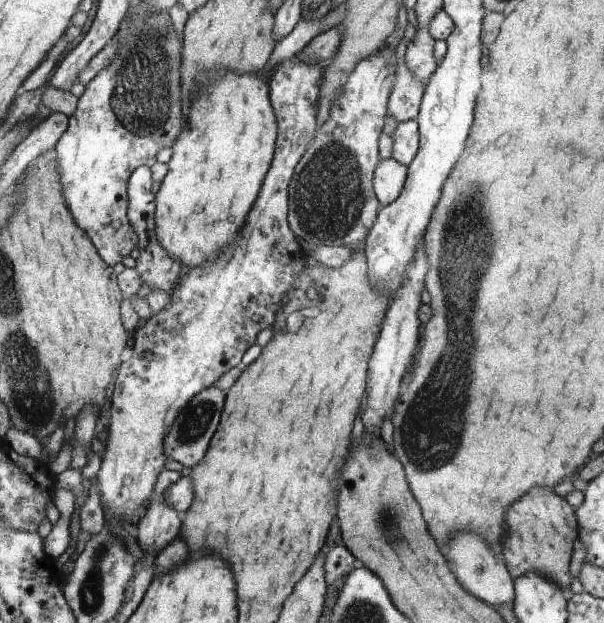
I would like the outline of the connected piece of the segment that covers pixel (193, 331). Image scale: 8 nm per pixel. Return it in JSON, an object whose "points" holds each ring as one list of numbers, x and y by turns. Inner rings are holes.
{"points":[[295,56,292,57,292,59,288,59,288,61,284,61,284,63,282,63,282,65,280,65,271,74,270,86,274,109,277,110,278,125,281,126,280,133,278,133,278,153,276,153,276,157,274,157,273,161,274,165,271,165,270,173,268,173,268,177,266,177,266,185,262,187,262,193,260,193,260,197,258,197,258,201,256,201,254,209,250,211,250,221,246,223,246,229,241,232,242,235,238,235,238,237,236,237,238,241,234,239,233,244,227,246,230,247,230,249,222,255,222,259,220,259,220,256,215,256,214,261,210,261,209,264,205,264,201,267,201,269,194,269,194,271,190,271,187,274,182,274,179,284,174,289,174,294,171,295,170,303,168,303,168,305,166,305,160,312,152,315,152,319,142,322,136,332,132,335,132,356,128,359,128,361,120,365,114,379,114,383,111,386,109,401,107,403,110,418,109,424,105,428,106,439,103,444,103,457,101,458,100,467,94,479,94,481,100,485,101,503,105,505,105,515,108,515,107,519,104,520,105,529,103,531,106,531,106,535,108,535,110,539,100,543,100,547,102,547,102,551,104,551,104,553,108,550,108,547,118,545,118,548,126,549,130,555,136,555,137,548,141,542,139,534,136,537,131,537,128,533,127,536,124,537,119,536,118,532,119,529,126,531,125,529,128,527,139,531,141,521,145,520,145,516,149,512,149,503,152,501,152,493,154,492,159,478,161,477,166,461,169,460,165,455,165,440,170,434,170,431,173,429,174,423,177,423,178,417,185,411,186,407,190,405,190,401,192,401,194,397,198,396,198,393,202,393,202,391,214,386,226,373,236,368,236,365,242,361,242,355,246,353,246,350,256,344,256,335,258,335,260,331,266,328,273,328,284,297,292,290,292,287,294,287,294,281,296,281,300,271,304,271,304,259,306,256,303,253,302,248,300,247,300,241,298,241,297,238,299,233,294,233,289,223,290,213,288,213,288,211,290,211,290,209,288,209,288,197,290,197,290,195,288,195,288,191,290,191,290,189,288,189,288,187,290,187,290,181,292,181,292,177,294,177,296,165,300,163,300,159,302,159,302,157,305,157,306,147,308,147,311,141,313,141,314,134,316,133,316,127,318,127,318,115,320,115,321,112,322,85,325,84,327,63,328,62,323,63,322,61,316,61,316,63,300,61,300,59],[111,523,118,524,118,529,114,530]]}

